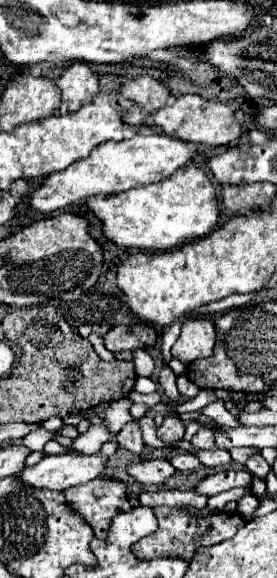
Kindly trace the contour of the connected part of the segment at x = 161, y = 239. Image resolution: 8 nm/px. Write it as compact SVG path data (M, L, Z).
M195 164L177 168L165 182L153 186L137 186L135 190L111 196L93 196L87 200L87 206L103 220L105 236L111 242L149 252L165 252L195 238L203 238L213 232L219 222L217 190L207 172Z

